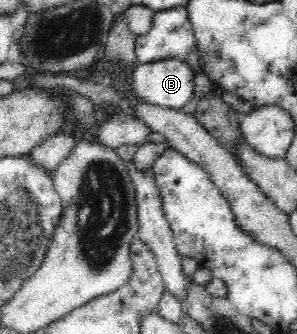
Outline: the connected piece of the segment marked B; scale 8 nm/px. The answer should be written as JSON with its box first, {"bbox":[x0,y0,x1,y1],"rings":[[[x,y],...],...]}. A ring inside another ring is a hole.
{"bbox":[131,60,195,109],"rings":[[[180,60],[152,61],[150,64],[139,63],[132,71],[131,90],[141,104],[158,106],[164,109],[182,109],[194,95],[195,73]]]}

